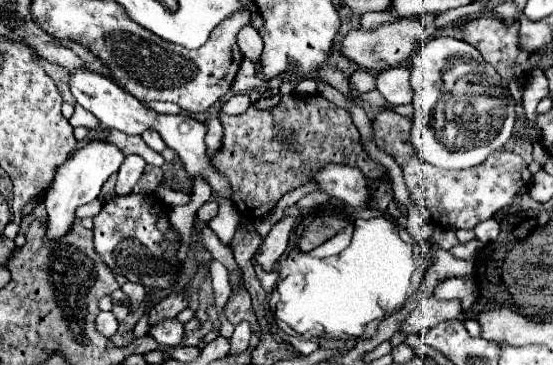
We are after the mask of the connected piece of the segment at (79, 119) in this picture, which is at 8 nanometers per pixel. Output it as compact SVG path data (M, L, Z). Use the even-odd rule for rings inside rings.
M75 107L75 113L73 117L69 119L69 123L73 127L89 127L89 129L97 129L99 127L99 121L95 119L95 115L91 115L89 111L83 111L83 107Z

